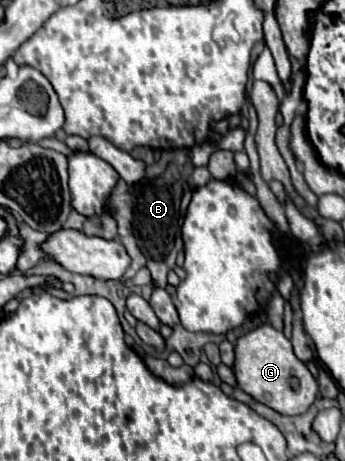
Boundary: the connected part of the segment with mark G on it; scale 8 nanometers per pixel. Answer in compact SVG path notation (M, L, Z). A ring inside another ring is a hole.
M259 325L237 339L235 345L235 377L239 389L253 395L259 403L283 415L301 415L317 397L317 383L311 371L293 355L291 341L271 325Z

